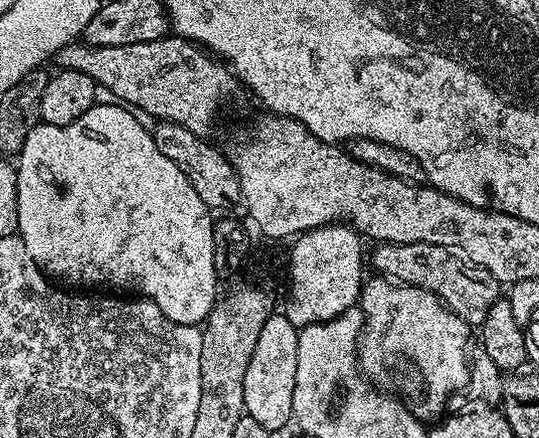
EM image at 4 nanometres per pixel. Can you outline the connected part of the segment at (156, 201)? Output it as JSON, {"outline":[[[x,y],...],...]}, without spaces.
{"outline":[[[95,103],[91,109],[84,111],[84,115],[80,115],[80,119],[76,119],[72,123],[68,123],[67,125],[48,125],[45,123],[39,123],[35,129],[31,129],[28,139],[24,139],[24,147],[16,155],[16,172],[18,175],[18,178],[16,179],[16,191],[18,192],[18,228],[16,233],[17,236],[21,237],[24,247],[28,247],[28,255],[32,255],[32,259],[38,264],[38,268],[55,282],[65,283],[70,287],[82,287],[78,285],[90,285],[93,283],[95,273],[100,280],[107,281],[107,283],[114,288],[111,290],[126,291],[122,289],[131,289],[131,291],[134,292],[131,294],[141,294],[145,300],[156,303],[156,307],[160,307],[160,311],[164,311],[164,315],[168,318],[168,320],[175,321],[176,323],[184,323],[185,325],[201,326],[203,322],[205,322],[208,314],[213,311],[214,302],[217,301],[220,296],[220,290],[218,290],[220,278],[216,271],[216,267],[214,266],[214,256],[212,255],[212,239],[214,238],[215,218],[212,216],[211,210],[207,209],[204,199],[200,199],[200,195],[196,195],[196,191],[192,187],[192,183],[188,183],[188,179],[184,175],[184,171],[180,171],[180,167],[176,167],[176,163],[172,163],[172,159],[168,159],[168,155],[164,155],[164,151],[160,151],[160,147],[156,147],[153,132],[151,132],[149,128],[145,129],[145,127],[142,126],[141,123],[133,117],[133,115],[135,116],[129,108],[123,107],[118,103],[113,105],[100,105]]]}

